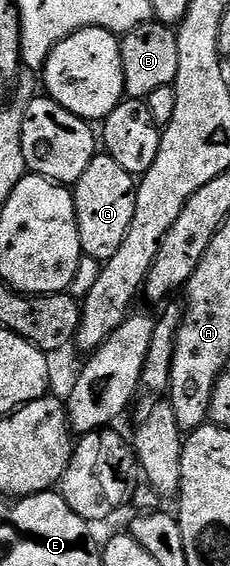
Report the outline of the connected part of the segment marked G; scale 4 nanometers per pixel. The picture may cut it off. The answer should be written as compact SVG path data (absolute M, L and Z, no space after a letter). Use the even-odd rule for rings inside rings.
M99 153L91 161L91 165L87 165L83 177L79 177L72 192L84 258L104 261L115 257L119 245L123 245L123 237L127 237L127 229L131 229L131 217L135 217L135 176L127 173L127 169L119 165L119 161Z

